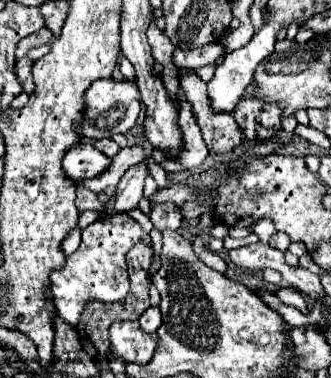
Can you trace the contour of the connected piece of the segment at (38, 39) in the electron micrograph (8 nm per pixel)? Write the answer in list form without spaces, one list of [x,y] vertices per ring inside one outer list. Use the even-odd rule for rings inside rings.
[[[44,27],[42,31],[36,31],[32,35],[26,35],[24,39],[20,39],[20,43],[16,47],[16,59],[22,59],[28,53],[28,49],[32,49],[32,47],[48,45],[50,39],[54,39],[54,33],[48,31],[48,27]]]

